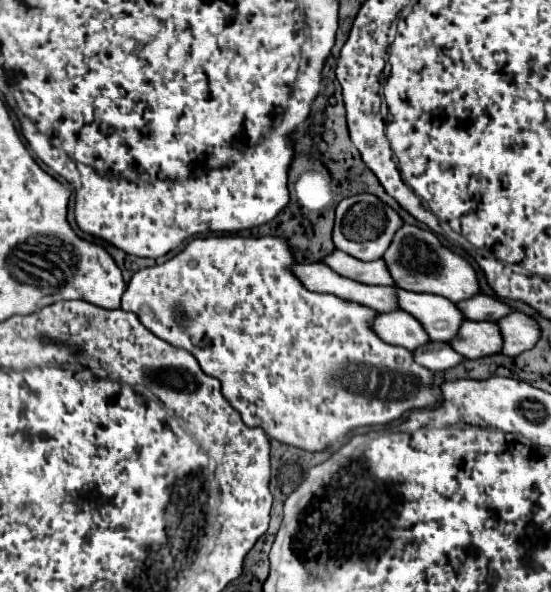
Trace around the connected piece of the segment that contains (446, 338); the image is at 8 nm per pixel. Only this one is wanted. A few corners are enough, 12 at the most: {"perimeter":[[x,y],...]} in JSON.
{"perimeter":[[400,289],[398,301],[432,341],[450,343],[466,321],[440,295]]}

